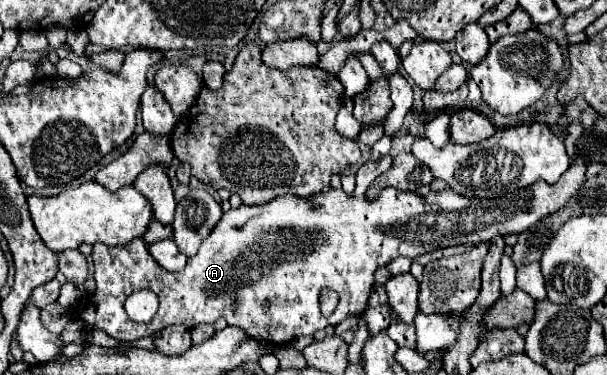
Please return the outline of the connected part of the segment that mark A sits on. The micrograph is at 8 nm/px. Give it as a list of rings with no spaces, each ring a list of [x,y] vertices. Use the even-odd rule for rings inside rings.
[[[391,156],[365,162],[357,172],[355,194],[345,194],[341,188],[325,188],[309,198],[287,194],[261,206],[241,204],[239,208],[227,210],[213,232],[203,240],[199,252],[187,258],[187,266],[181,272],[163,270],[141,238],[113,248],[95,244],[93,276],[97,286],[93,294],[87,294],[79,302],[73,316],[77,314],[85,326],[103,330],[119,342],[153,336],[173,324],[195,328],[227,316],[229,326],[241,328],[257,342],[271,346],[287,344],[297,336],[313,336],[329,324],[335,326],[347,316],[361,314],[367,308],[375,284],[375,270],[387,266],[397,256],[415,258],[437,248],[455,244],[477,246],[495,236],[525,232],[541,218],[563,208],[565,202],[579,192],[587,166],[587,162],[577,156],[559,182],[551,186],[535,182],[519,192],[491,200],[467,198],[451,190],[419,196],[397,188],[383,188],[375,200],[367,200],[367,188],[379,174],[387,172],[391,164]],[[141,288],[149,288],[159,296],[157,326],[137,324],[125,314],[125,300]],[[323,288],[331,288],[339,294],[339,306],[331,316],[323,316],[319,310],[319,294]]]

